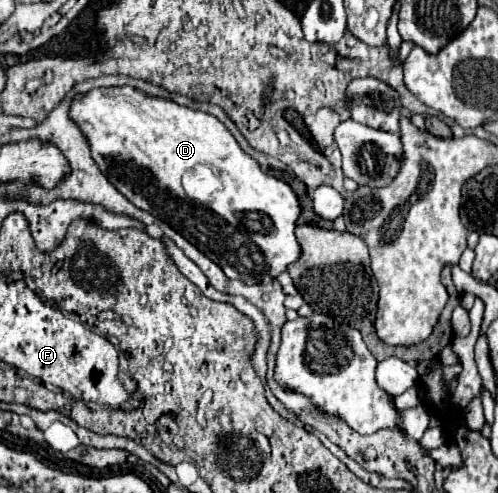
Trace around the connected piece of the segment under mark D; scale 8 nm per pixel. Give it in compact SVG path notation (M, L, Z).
M130 86L96 88L86 96L78 96L70 108L70 116L88 138L92 158L108 180L132 204L178 230L188 242L216 262L228 278L244 284L270 284L286 272L286 266L302 256L302 248L294 234L300 216L298 196L286 182L262 174L258 162L238 146L218 118L170 100L148 98Z

